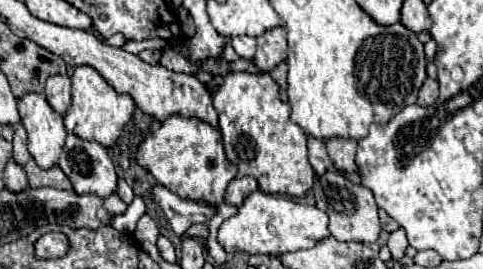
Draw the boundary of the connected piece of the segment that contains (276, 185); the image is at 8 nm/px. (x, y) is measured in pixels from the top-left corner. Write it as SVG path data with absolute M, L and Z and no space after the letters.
M231 71L213 93L213 107L219 113L225 155L237 167L237 177L253 175L263 193L277 193L301 199L313 187L313 167L307 161L307 135L291 123L289 103L281 101L279 85L269 73Z

